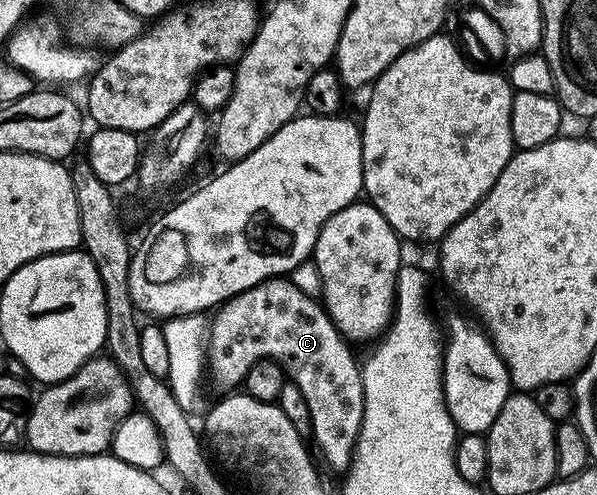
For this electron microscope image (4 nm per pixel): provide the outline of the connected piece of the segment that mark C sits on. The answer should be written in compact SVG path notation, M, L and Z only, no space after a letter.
M275 277L265 279L238 293L228 302L219 304L216 313L212 328L209 326L206 331L206 371L208 367L213 381L220 387L239 388L250 365L263 359L272 359L306 401L312 418L311 438L316 439L317 445L324 450L334 470L347 472L352 466L352 452L364 412L364 377L358 363L356 367L355 361L348 356L349 344L322 310L321 304L313 296L301 291L299 282L288 277Z

